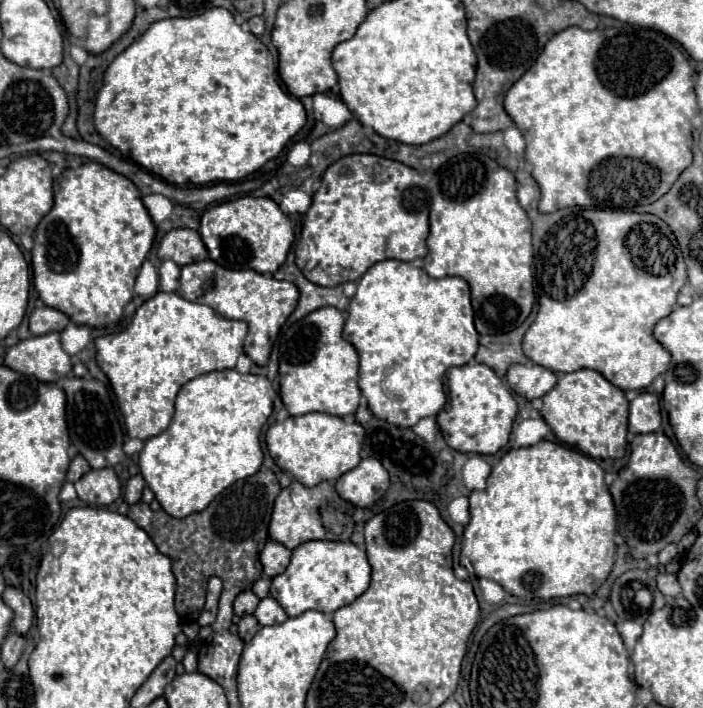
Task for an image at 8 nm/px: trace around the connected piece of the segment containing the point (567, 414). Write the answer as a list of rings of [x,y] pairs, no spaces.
[[[577,370],[559,376],[555,388],[543,396],[541,416],[553,434],[567,446],[591,458],[623,458],[627,450],[627,414],[625,392],[613,386],[595,370]]]

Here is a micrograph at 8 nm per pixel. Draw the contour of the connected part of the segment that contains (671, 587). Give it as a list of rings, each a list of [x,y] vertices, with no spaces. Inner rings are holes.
[[[667,572],[657,574],[657,588],[659,588],[661,594],[665,594],[667,598],[675,598],[675,596],[681,592],[681,586],[679,586],[679,582],[677,582],[677,576],[675,576],[675,574],[667,574]]]

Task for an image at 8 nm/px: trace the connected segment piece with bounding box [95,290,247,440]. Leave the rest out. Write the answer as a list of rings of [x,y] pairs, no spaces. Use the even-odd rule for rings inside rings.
[[[157,292],[153,298],[145,300],[135,316],[133,324],[119,332],[119,334],[109,334],[101,336],[95,340],[97,346],[97,364],[99,368],[107,374],[115,394],[117,402],[121,408],[121,414],[125,416],[125,426],[131,438],[139,440],[149,440],[157,434],[161,434],[171,418],[173,418],[173,406],[175,406],[175,396],[181,390],[183,384],[189,380],[215,372],[215,370],[227,370],[235,368],[237,358],[243,354],[243,340],[247,336],[247,324],[241,320],[227,320],[217,316],[209,306],[189,302],[181,298],[177,292]]]

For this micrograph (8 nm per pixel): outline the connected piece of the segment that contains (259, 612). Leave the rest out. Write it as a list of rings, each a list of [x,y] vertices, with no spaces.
[[[271,596],[263,598],[255,610],[255,618],[259,620],[261,626],[273,626],[273,624],[281,624],[285,622],[289,616],[285,614],[285,610],[279,606],[277,600],[273,600]]]

